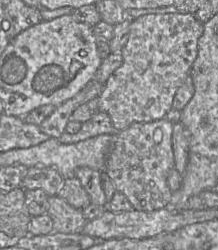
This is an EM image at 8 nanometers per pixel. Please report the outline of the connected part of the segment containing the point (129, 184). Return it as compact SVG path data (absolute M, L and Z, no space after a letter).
M163 118L153 122L133 123L114 135L114 144L107 156L104 171L115 189L127 197L135 210L154 211L169 206L173 192L167 179L175 168L173 128L174 124Z

